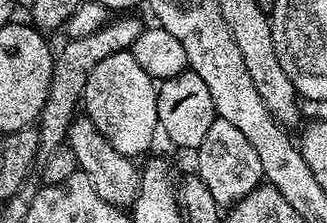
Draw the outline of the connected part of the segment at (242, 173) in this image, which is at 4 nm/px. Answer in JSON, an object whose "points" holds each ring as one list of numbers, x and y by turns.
{"points":[[217,118,214,126,202,138,199,148,195,149,196,168,195,175,202,182,206,182,206,190,214,194,217,204,231,206,239,202,242,197,249,196,255,188,260,187,264,180,262,162,258,162,258,154,254,154,254,146,246,142,241,131,230,122]]}

